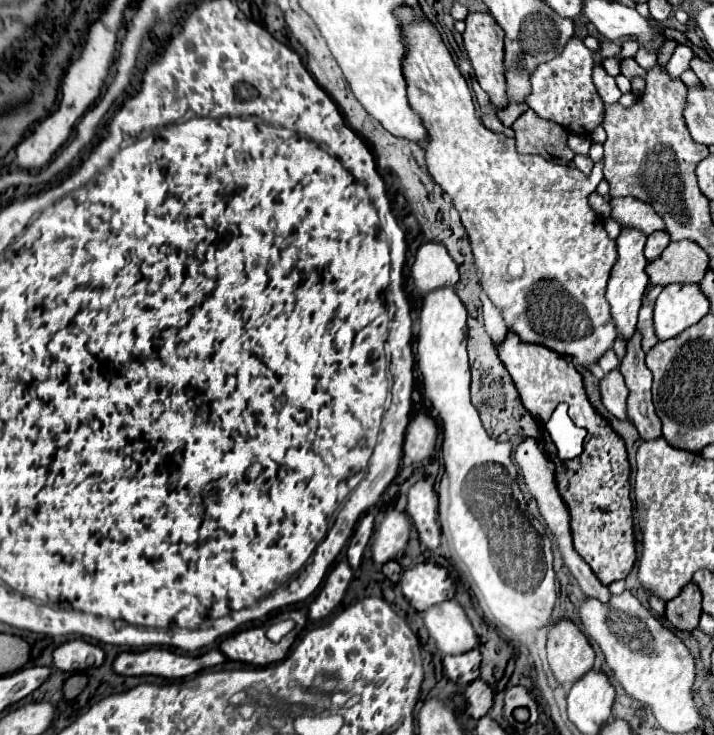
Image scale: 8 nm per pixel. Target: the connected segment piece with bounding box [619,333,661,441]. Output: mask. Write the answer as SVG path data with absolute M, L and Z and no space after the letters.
M635 333L627 343L627 355L619 365L619 371L625 377L629 399L627 399L627 417L637 427L641 439L649 441L661 437L661 421L655 413L651 399L651 381L653 375L645 365L645 353L641 349L641 337Z

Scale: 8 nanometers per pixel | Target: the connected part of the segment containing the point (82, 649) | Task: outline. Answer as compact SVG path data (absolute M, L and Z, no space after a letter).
M73 639L53 651L53 665L61 671L83 671L103 663L103 651L83 639Z

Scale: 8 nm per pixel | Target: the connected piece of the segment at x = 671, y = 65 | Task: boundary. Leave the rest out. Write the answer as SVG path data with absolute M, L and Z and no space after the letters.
M677 45L673 57L667 63L667 71L671 77L679 77L683 71L689 69L689 63L693 59L693 51L689 45Z

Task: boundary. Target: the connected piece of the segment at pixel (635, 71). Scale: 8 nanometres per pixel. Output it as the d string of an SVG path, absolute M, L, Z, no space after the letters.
M623 59L621 61L621 73L627 77L627 79L633 79L633 77L645 77L645 69L641 69L635 59Z

